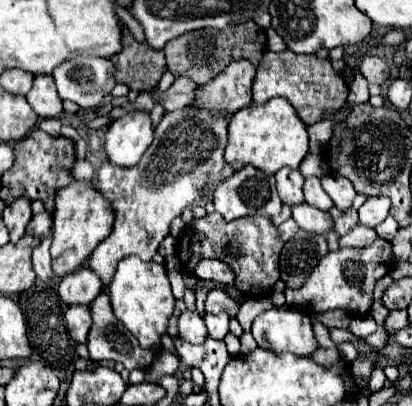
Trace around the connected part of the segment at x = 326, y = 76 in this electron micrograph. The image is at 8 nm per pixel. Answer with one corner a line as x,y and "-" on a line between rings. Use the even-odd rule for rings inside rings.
288,49
282,53
264,51
264,57
258,65
258,73
252,85
252,101
260,105
270,101
272,97
288,99
298,111
300,119
304,119
306,125
312,125
322,119
324,111
334,111
344,107
348,99
348,85
344,77
336,73
332,69
332,63
326,59
320,59
316,55
298,55

